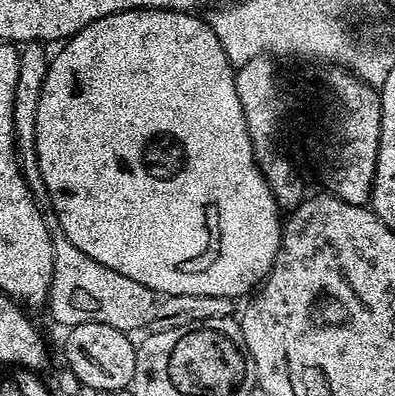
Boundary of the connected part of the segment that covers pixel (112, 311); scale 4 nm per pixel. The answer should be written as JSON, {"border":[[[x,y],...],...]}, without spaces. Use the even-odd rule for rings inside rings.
{"border":[[[46,208],[44,215],[53,244],[53,278],[47,309],[53,312],[59,324],[72,327],[83,323],[107,323],[107,327],[134,331],[154,320],[158,298],[153,290],[143,287],[143,283],[135,283],[135,279],[127,279],[127,275],[119,275],[119,271],[103,267],[103,263],[95,263],[95,259],[79,251],[79,247],[63,235],[63,227],[59,227],[53,208]]]}

